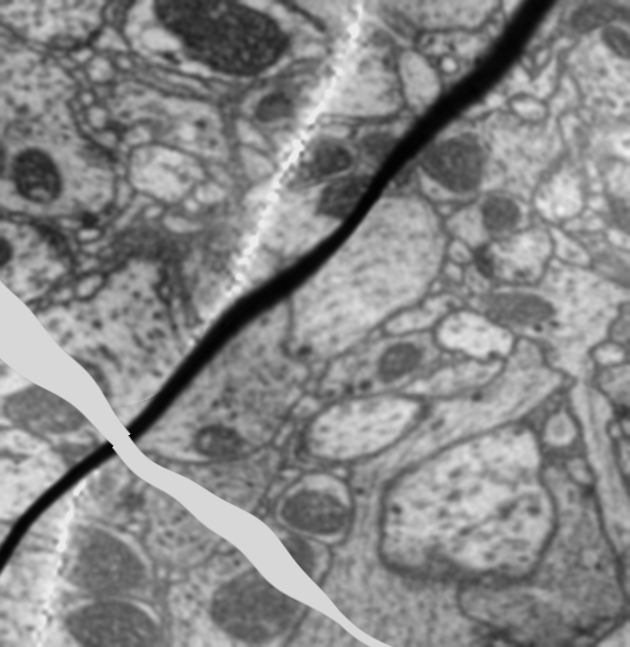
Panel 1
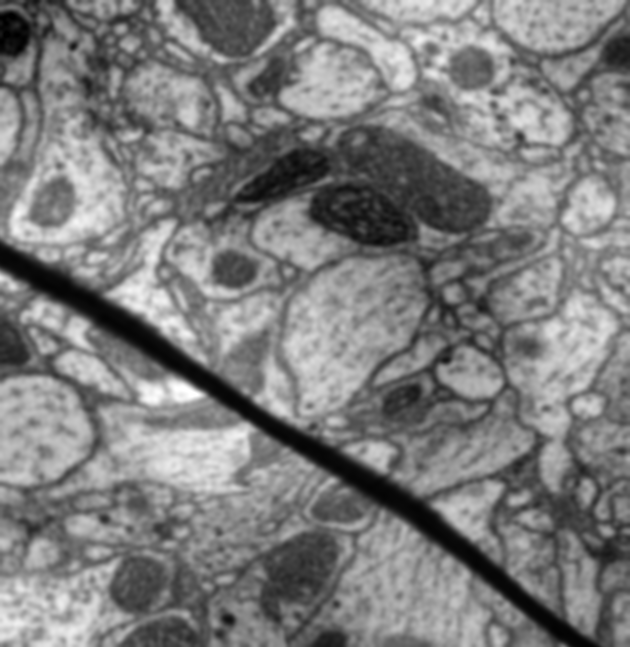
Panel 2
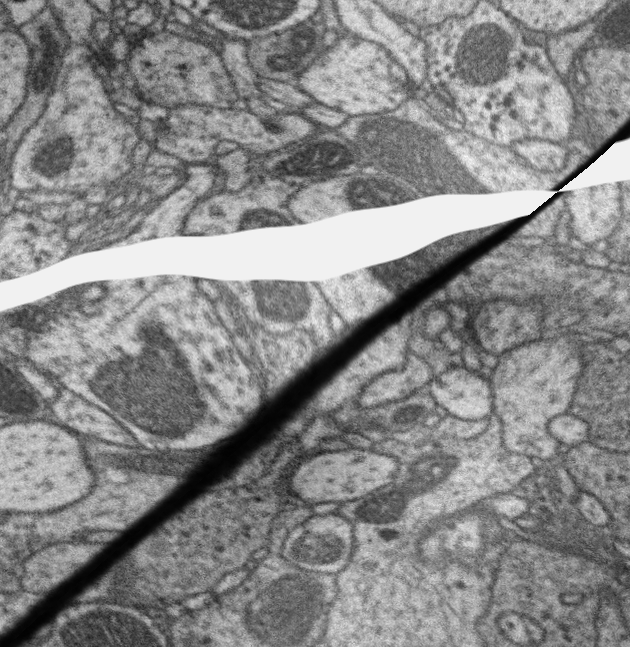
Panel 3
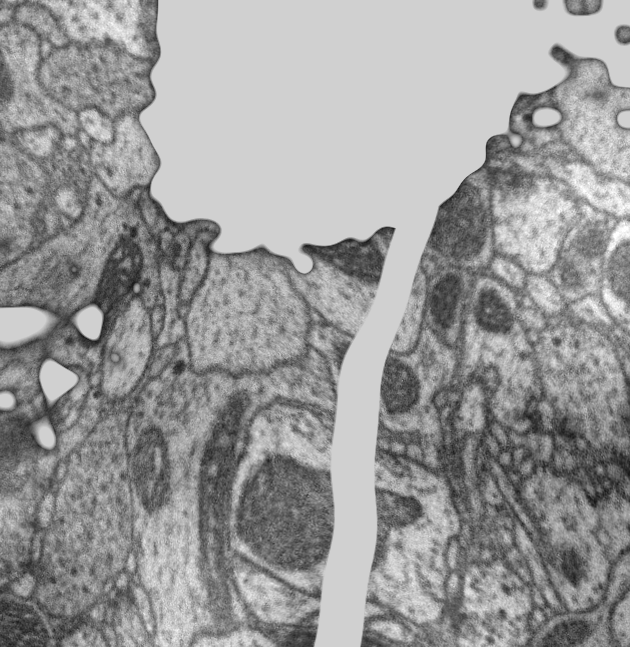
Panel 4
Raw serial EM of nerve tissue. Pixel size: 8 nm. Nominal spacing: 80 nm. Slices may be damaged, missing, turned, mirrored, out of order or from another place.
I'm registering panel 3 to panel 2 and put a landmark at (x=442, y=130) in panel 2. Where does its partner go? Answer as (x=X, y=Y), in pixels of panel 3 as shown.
(x=459, y=128)

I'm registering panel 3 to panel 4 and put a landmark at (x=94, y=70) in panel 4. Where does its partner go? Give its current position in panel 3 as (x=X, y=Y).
(x=608, y=400)

